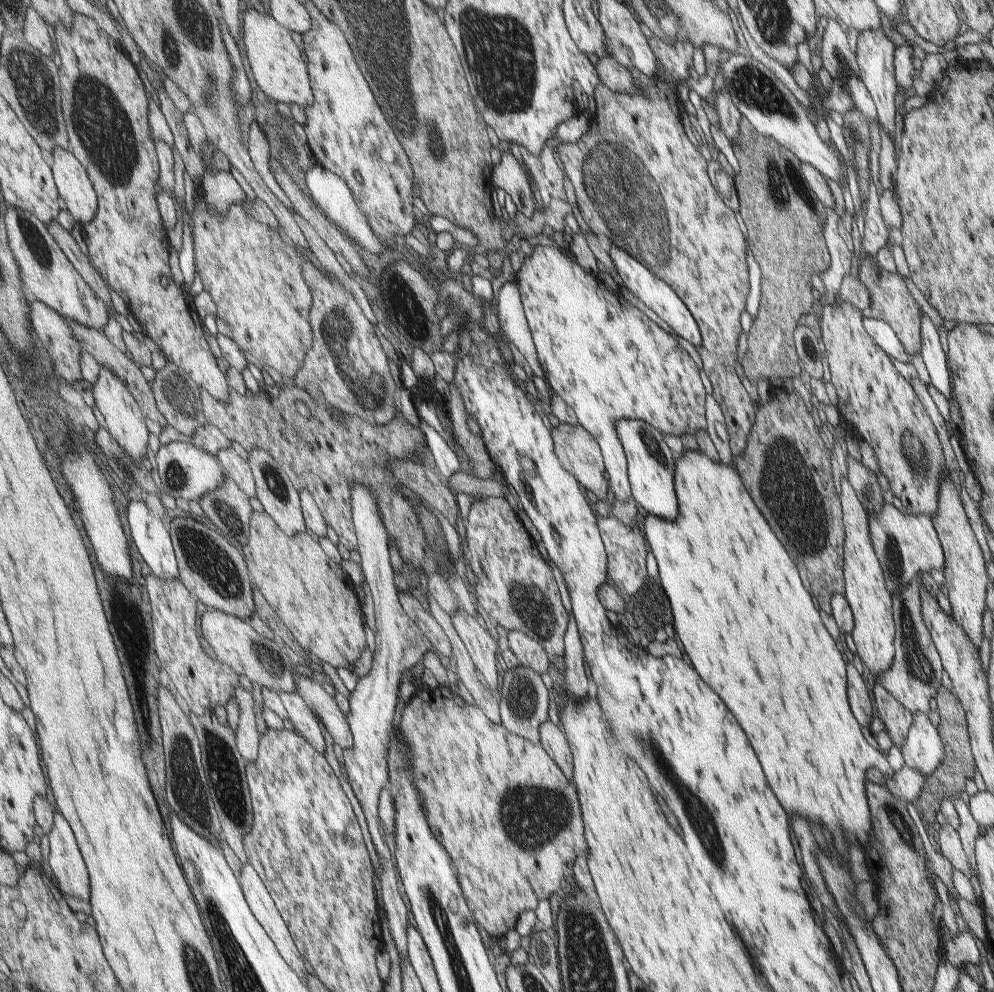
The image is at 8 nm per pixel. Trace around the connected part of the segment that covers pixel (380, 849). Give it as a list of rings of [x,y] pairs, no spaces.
[[[355,483],[352,486],[352,513],[358,536],[360,566],[374,601],[377,632],[375,633],[376,650],[373,654],[372,669],[367,676],[360,678],[355,692],[352,692],[349,698],[348,721],[354,736],[354,743],[351,748],[343,750],[343,758],[349,782],[357,798],[361,801],[375,848],[382,862],[379,874],[380,885],[384,912],[390,931],[400,958],[407,959],[409,957],[409,908],[401,894],[400,874],[397,874],[398,868],[395,865],[396,858],[393,858],[393,852],[387,844],[388,830],[380,817],[380,796],[382,790],[390,786],[388,752],[392,742],[393,720],[395,720],[395,712],[399,706],[399,688],[401,688],[403,676],[414,666],[423,663],[428,652],[437,652],[437,650],[417,626],[417,623],[409,618],[401,604],[398,595],[401,584],[398,584],[396,580],[396,573],[391,564],[391,552],[389,552],[389,542],[392,538],[387,534],[387,528],[383,524],[378,496],[369,488],[364,487],[364,484]]]

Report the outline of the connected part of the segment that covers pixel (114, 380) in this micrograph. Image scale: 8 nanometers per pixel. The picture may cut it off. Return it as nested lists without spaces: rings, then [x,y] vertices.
[[[102,367],[99,380],[91,388],[95,406],[104,418],[107,431],[112,434],[118,443],[139,463],[147,456],[149,448],[148,421],[144,411],[129,390],[129,387],[110,368]]]

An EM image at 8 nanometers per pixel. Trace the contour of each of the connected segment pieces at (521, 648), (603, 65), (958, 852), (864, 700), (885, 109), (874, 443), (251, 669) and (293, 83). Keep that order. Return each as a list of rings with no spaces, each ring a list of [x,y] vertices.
[[[509,631],[506,640],[508,649],[523,667],[533,669],[539,676],[547,673],[552,659],[530,636],[521,631]]]
[[[603,55],[593,60],[598,82],[614,93],[633,94],[636,86],[628,69],[616,63],[610,56]]]
[[[947,823],[936,827],[937,835],[935,838],[937,844],[939,844],[939,850],[941,851],[941,854],[947,858],[952,868],[959,870],[963,876],[971,877],[972,864],[963,852],[957,831]]]
[[[851,662],[847,664],[847,700],[849,700],[849,708],[857,724],[869,727],[872,720],[871,714],[873,714],[869,692]]]
[[[883,29],[860,31],[856,38],[856,62],[857,77],[865,85],[872,103],[876,108],[878,124],[890,138],[895,128],[895,106],[893,98],[897,94],[897,83],[895,77],[895,50],[896,47],[889,41],[889,38],[883,33]]]
[[[841,300],[839,306],[836,306],[835,302],[833,305],[821,306],[821,314],[820,317],[823,319],[823,329],[821,329],[821,334],[824,335],[824,343],[825,343],[825,356],[828,360],[828,366],[831,375],[831,383],[834,386],[835,396],[837,396],[838,405],[840,406],[841,418],[845,420],[845,422],[849,422],[851,424],[851,430],[853,430],[854,434],[859,434],[862,440],[867,442],[873,449],[875,456],[877,456],[877,460],[879,463],[880,471],[885,476],[885,478],[889,482],[889,488],[897,500],[900,500],[901,504],[906,508],[907,512],[912,515],[927,515],[931,518],[932,514],[936,512],[938,508],[937,504],[937,482],[939,482],[939,476],[945,472],[945,462],[943,462],[943,454],[941,454],[941,446],[939,446],[939,440],[937,440],[937,434],[935,434],[935,430],[933,430],[933,424],[929,422],[929,418],[927,418],[927,414],[925,414],[925,410],[923,410],[923,406],[919,404],[919,400],[917,400],[917,396],[915,396],[915,392],[913,392],[913,388],[905,382],[905,378],[901,377],[901,374],[897,374],[897,370],[893,368],[893,364],[889,362],[889,357],[885,354],[885,351],[880,346],[875,346],[871,337],[865,332],[862,321],[862,314],[855,308],[852,304],[846,303]]]
[[[207,610],[202,615],[201,619],[202,632],[205,633],[207,642],[211,640],[213,650],[219,654],[217,658],[223,664],[229,665],[237,674],[243,674],[252,683],[258,684],[262,689],[271,689],[275,692],[285,691],[286,693],[293,693],[296,690],[296,682],[292,677],[292,673],[285,678],[273,678],[271,672],[265,670],[263,662],[257,657],[255,632],[247,621],[235,615],[227,614],[220,610]]]
[[[257,4],[251,5],[244,13],[244,48],[246,62],[254,84],[275,102],[298,104],[306,107],[315,104],[315,91],[308,71],[308,60],[303,58],[301,48],[295,44],[288,27],[284,27]]]

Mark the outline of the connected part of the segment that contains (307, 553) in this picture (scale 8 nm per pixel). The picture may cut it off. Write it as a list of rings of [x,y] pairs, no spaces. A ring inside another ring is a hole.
[[[265,510],[253,513],[252,533],[244,549],[254,584],[263,592],[267,602],[277,610],[285,626],[295,634],[295,638],[299,640],[297,644],[301,644],[315,661],[331,662],[333,658],[335,668],[353,669],[353,661],[359,660],[367,648],[365,616],[361,608],[361,600],[355,588],[343,576],[345,572],[341,570],[341,566],[333,566],[333,560],[329,566],[329,556],[325,554],[321,544],[311,534],[305,531],[294,537],[287,536],[279,528],[276,520]]]

